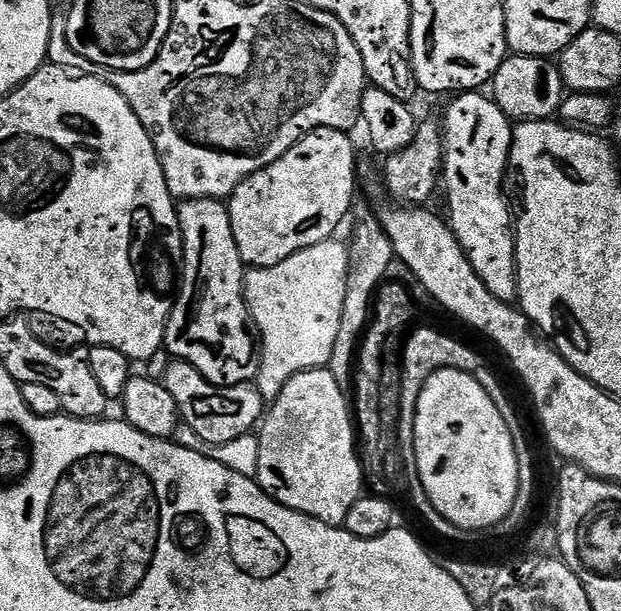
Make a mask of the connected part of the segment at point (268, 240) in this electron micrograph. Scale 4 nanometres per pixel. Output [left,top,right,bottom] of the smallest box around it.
[227,129,358,267]

